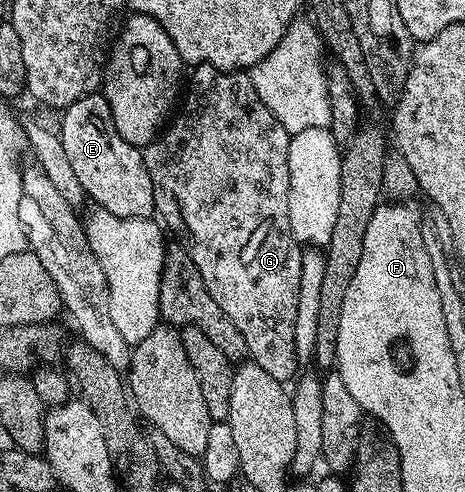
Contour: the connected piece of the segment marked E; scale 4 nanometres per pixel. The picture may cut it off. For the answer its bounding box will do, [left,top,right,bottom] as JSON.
[58,94,156,218]

